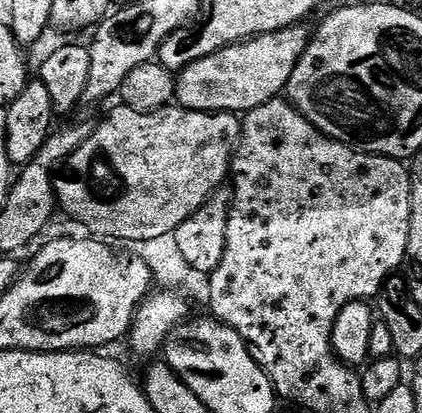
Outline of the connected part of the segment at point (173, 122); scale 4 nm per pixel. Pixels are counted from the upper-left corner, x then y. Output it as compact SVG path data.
M122 104L116 106L116 110L100 126L96 125L92 129L91 135L72 154L67 155L61 169L55 174L55 197L62 213L64 210L65 213L72 214L81 225L88 226L92 230L88 230L92 235L106 236L108 239L120 238L123 242L155 242L158 238L165 237L166 234L167 237L174 235L176 228L181 224L185 224L185 220L189 220L189 216L193 216L193 212L197 212L197 208L201 208L201 204L205 204L205 200L209 200L209 196L213 191L218 190L220 186L228 181L231 173L231 159L241 133L241 122L231 112L184 110L178 104L172 105L170 108L150 112L134 110Z

